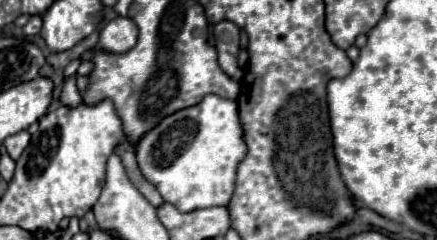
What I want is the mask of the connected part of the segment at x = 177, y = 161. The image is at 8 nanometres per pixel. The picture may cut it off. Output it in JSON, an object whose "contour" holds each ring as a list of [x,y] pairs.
{"contour":[[[207,94],[199,104],[165,116],[131,146],[141,174],[179,212],[227,206],[235,190],[235,172],[247,154],[235,100]]]}

